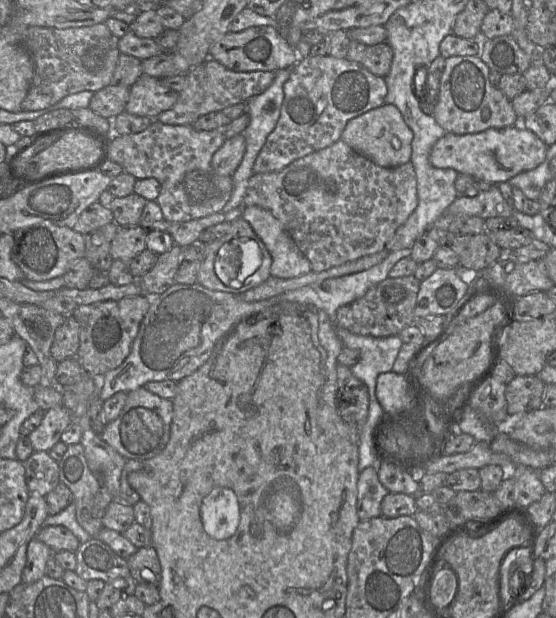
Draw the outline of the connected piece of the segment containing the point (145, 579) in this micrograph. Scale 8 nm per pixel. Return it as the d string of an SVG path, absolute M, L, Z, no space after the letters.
M152 545L138 548L127 558L130 575L138 584L158 587L161 567L156 550Z

